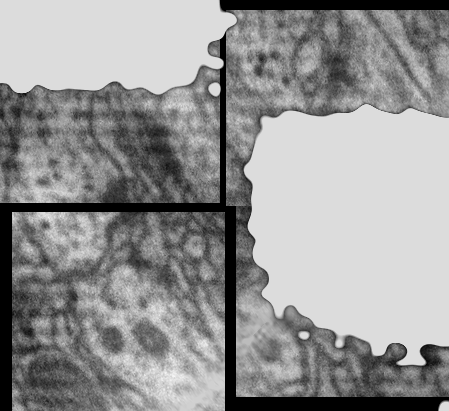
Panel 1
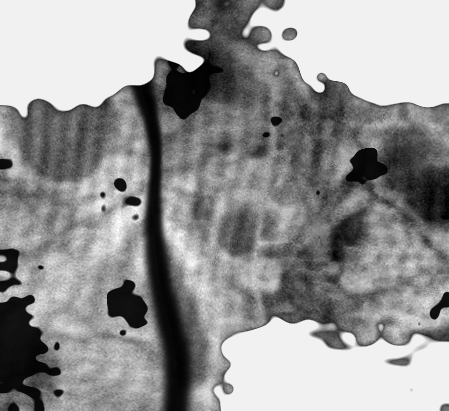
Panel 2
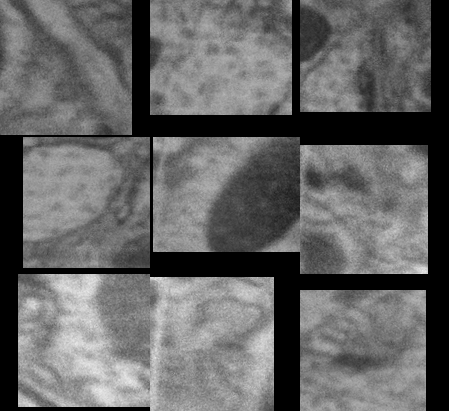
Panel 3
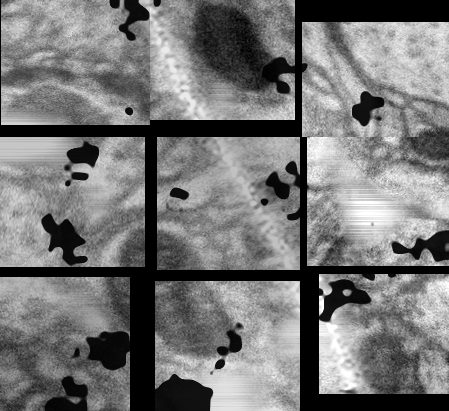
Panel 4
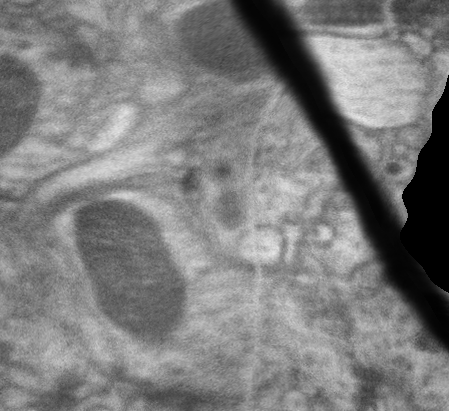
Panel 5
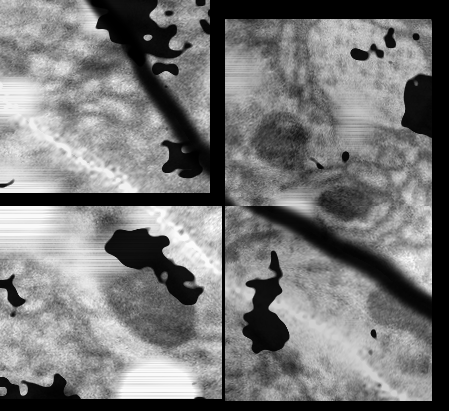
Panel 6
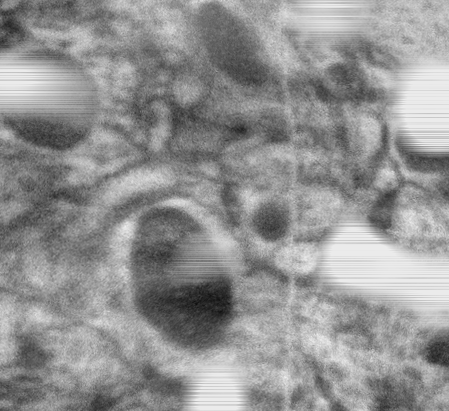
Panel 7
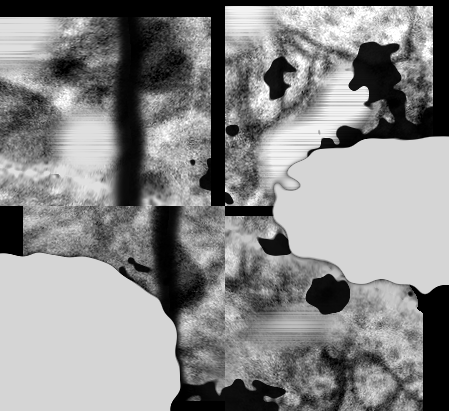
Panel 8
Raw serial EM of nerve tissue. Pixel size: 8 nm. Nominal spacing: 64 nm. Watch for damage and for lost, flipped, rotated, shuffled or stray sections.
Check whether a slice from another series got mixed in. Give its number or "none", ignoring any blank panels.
1

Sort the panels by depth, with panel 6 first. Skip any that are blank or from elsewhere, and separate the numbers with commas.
6, 3, 2, 7, 5, 8, 4

